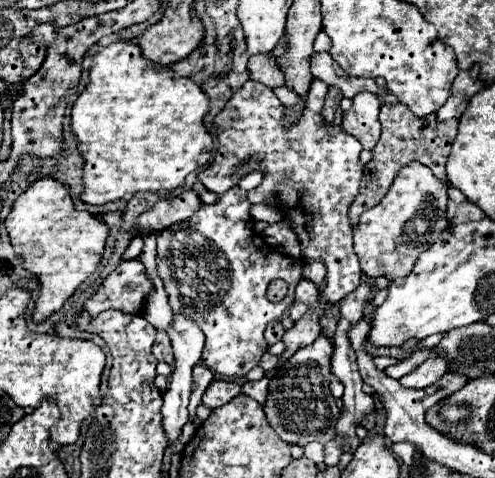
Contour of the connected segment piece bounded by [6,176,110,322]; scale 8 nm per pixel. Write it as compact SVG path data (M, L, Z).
M52 176L36 180L16 198L12 212L6 218L6 230L22 266L36 274L42 284L42 292L32 314L34 322L44 322L50 314L58 312L80 284L96 272L110 234L108 224L100 216L76 210L70 188Z

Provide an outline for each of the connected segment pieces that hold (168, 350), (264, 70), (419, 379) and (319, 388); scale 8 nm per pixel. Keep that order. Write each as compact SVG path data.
M164 332L156 334L156 340L152 344L152 354L156 356L158 362L166 362L166 364L174 364L172 358L172 346L170 346L170 338Z
M258 54L258 56L250 56L248 62L248 70L250 70L250 78L256 82L264 82L270 88L280 88L284 86L284 74L278 66L278 58L268 54Z
M436 356L436 358L426 360L424 364L420 364L410 374L402 376L400 378L400 384L402 386L408 386L408 388L426 388L432 382L440 380L440 376L444 376L446 372L448 372L448 364L444 362L442 356Z
M322 332L312 344L300 348L272 378L270 396L264 404L264 412L270 426L284 442L304 448L310 442L326 444L336 436L334 424L338 418L338 406L334 396L330 394L330 356L332 342Z

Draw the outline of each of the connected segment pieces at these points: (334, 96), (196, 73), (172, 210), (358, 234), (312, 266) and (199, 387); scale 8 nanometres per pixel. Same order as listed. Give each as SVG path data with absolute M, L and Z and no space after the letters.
M330 86L328 94L326 94L326 100L324 100L324 120L328 124L340 124L342 122L340 100L342 100L342 92L338 88Z
M204 44L200 48L196 48L188 58L180 60L178 64L174 64L172 70L178 76L192 78L196 84L204 84L212 76L212 72L214 72L216 52L218 52L216 44Z
M186 190L172 200L160 200L152 210L144 212L138 218L136 228L142 232L156 232L160 228L168 228L176 222L188 220L192 214L196 214L200 206L202 206L200 194L194 190Z
M410 162L398 172L382 202L372 210L366 210L354 226L354 250L366 276L396 280L412 272L418 256L450 226L446 218L448 190L450 186L420 162Z
M304 262L304 278L320 288L320 282L324 282L324 266L320 266L320 262Z
M196 364L196 366L194 366L194 386L192 386L192 400L190 400L190 406L188 406L190 414L194 414L196 406L200 404L200 398L202 398L204 390L206 390L206 388L212 384L212 380L214 380L214 374L212 374L212 370L210 370L210 368L206 368L204 364Z

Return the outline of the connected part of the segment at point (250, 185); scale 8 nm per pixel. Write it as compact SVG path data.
M255 170L244 176L244 178L242 178L239 182L239 186L247 192L259 186L262 182L262 179L260 178L258 172L260 171Z

